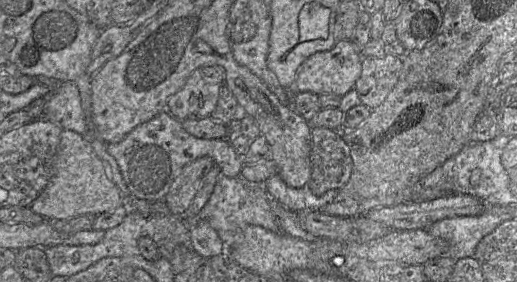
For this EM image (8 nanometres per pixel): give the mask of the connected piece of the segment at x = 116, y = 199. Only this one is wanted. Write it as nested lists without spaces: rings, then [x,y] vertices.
[[[63,129],[52,163],[52,175],[30,205],[30,209],[45,219],[61,220],[80,215],[99,215],[113,211],[122,204],[124,196],[107,175],[104,164],[95,153],[91,142],[77,132]]]

